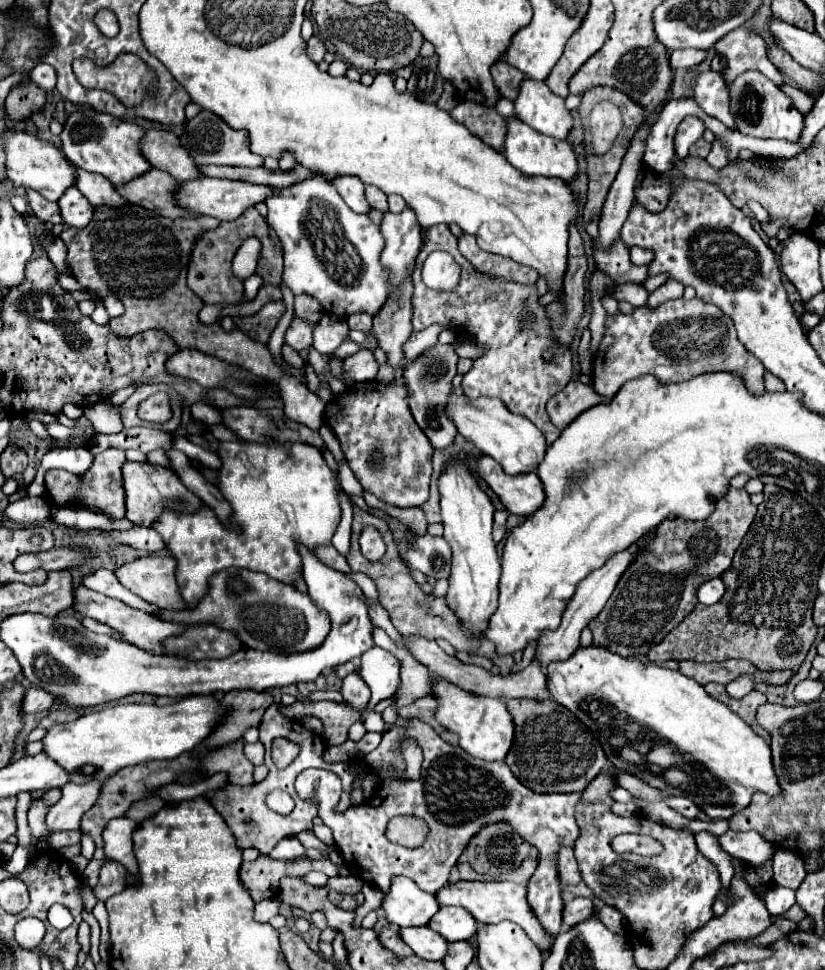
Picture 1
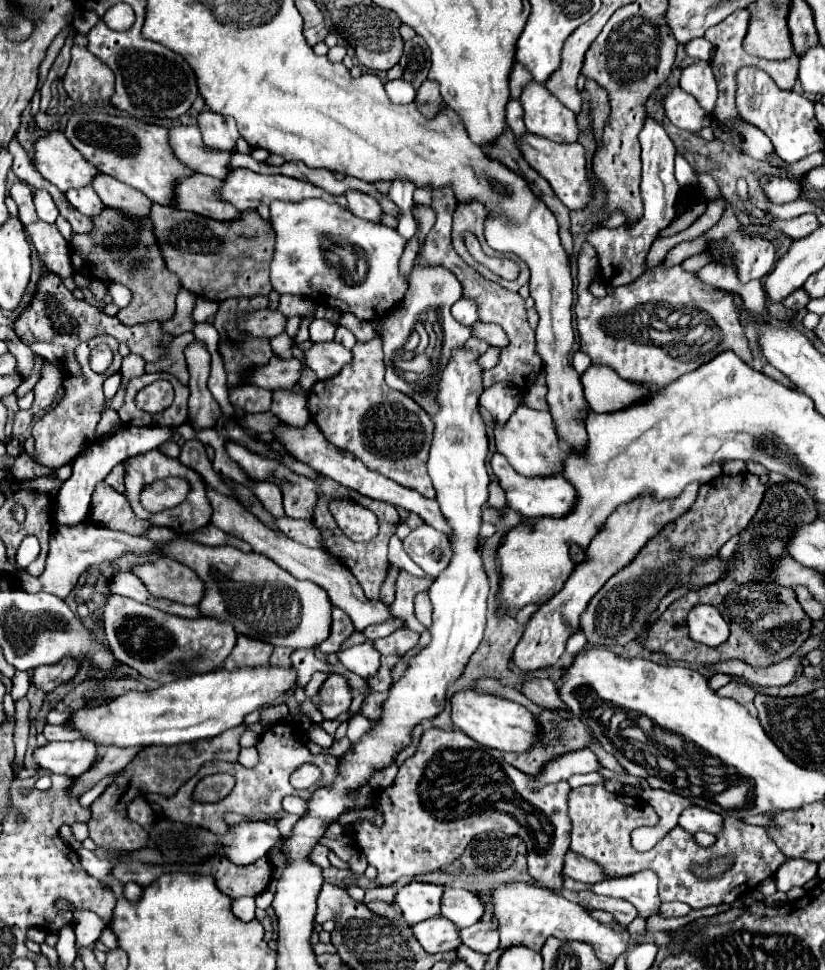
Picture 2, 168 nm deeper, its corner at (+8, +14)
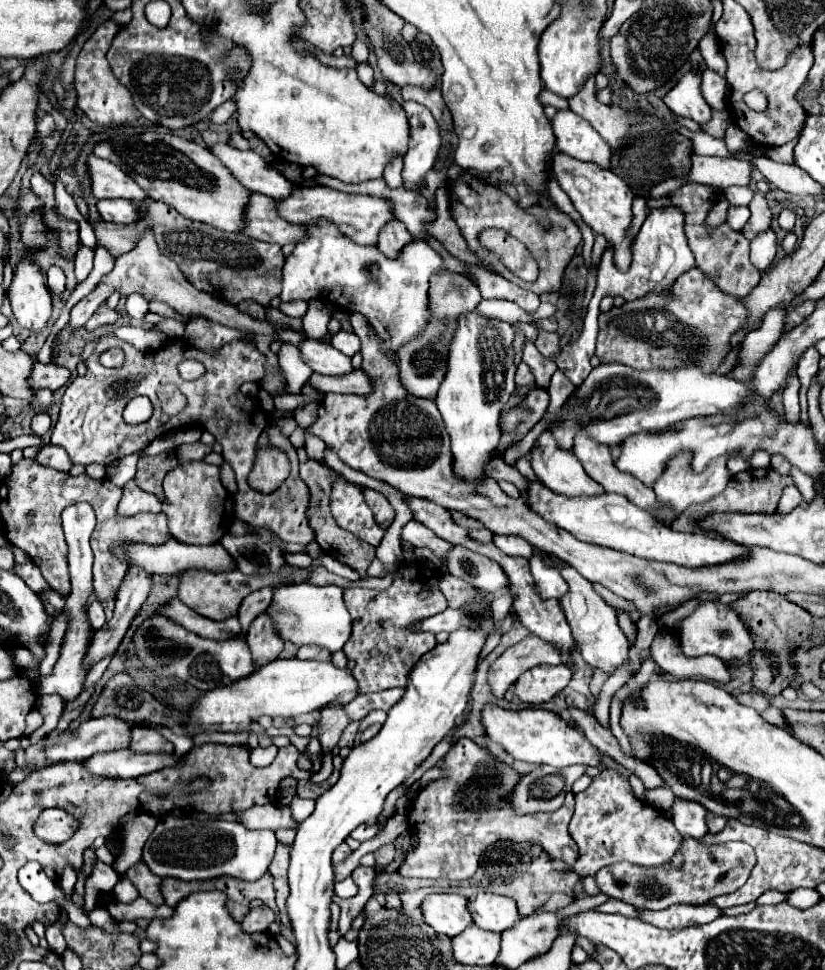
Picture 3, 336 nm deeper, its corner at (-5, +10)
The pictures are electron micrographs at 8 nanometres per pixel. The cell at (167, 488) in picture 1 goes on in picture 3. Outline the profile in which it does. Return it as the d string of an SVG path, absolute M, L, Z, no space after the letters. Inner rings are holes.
M188 461L172 469L164 479L166 499L162 513L168 517L170 535L190 545L214 545L218 543L234 523L234 499L220 483L220 469L204 461Z

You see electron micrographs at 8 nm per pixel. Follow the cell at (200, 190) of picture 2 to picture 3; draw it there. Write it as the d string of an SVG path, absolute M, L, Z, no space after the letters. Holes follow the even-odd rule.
M252 193L250 205L246 207L244 223L246 223L244 233L248 237L254 237L266 243L288 245L288 243L302 241L302 237L306 237L306 227L288 223L282 217L278 217L274 199L262 193Z

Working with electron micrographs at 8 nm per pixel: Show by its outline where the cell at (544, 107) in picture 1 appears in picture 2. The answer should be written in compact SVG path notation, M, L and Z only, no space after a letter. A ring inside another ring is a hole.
M531 81L525 85L519 101L525 109L523 121L527 131L557 143L577 141L579 129L575 123L575 113L561 105L561 101L557 101L557 97L553 97L545 85Z

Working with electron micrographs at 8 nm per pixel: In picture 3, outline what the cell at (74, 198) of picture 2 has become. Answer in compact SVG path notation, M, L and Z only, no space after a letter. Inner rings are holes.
M98 201L98 211L104 221L110 223L136 223L138 221L138 209L132 201Z

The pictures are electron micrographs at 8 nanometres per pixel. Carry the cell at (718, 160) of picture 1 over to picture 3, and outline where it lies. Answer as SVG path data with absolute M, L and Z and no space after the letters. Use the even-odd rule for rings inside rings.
M730 207L730 211L728 211L728 225L732 227L732 229L736 229L736 231L740 231L744 225L746 225L746 221L750 219L750 209L748 207Z

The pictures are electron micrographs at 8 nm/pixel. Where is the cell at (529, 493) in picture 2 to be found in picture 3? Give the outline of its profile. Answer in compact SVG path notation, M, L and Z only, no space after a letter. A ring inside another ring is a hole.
M530 483L528 491L530 509L538 513L542 519L558 525L560 529L566 529L576 539L584 543L594 543L602 547L610 547L616 551L630 553L634 557L642 557L648 561L664 561L674 563L680 567L710 567L710 565L724 565L732 561L742 561L748 557L748 549L710 535L696 535L696 533L678 533L672 531L668 525L654 519L648 511L638 509L636 505L630 505L630 501L616 493L602 493L596 497L564 497L558 493L552 493L540 483Z

